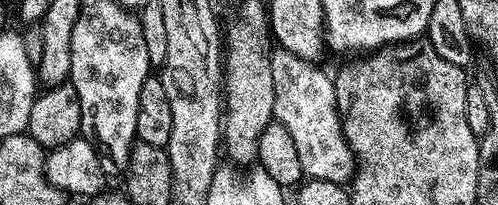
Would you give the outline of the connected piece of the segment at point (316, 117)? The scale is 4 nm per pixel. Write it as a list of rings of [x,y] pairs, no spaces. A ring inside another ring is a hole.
[[[282,46],[271,50],[268,62],[274,85],[273,118],[284,125],[292,136],[303,174],[317,179],[322,175],[324,165],[324,125],[330,121],[334,125],[334,121],[341,120],[334,80],[330,73],[322,71],[315,62],[300,58]],[[308,147],[312,159],[308,159]],[[314,159],[322,165],[308,165],[314,163]]]

